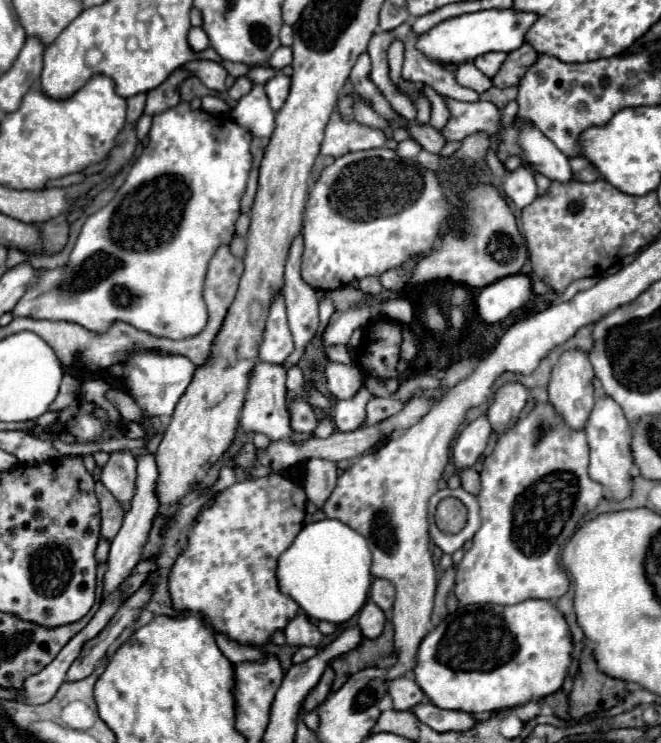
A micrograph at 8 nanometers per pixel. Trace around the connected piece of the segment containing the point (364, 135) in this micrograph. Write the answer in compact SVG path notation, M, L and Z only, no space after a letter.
M333 112L325 128L321 154L337 158L347 152L380 147L386 141L387 137L383 131L367 128L359 122L345 122L337 112Z

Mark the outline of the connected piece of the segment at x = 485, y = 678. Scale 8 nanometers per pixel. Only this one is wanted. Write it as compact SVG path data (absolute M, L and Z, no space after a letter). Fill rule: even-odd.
M525 600L525 602L515 604L515 606L497 606L497 604L465 606L465 608L455 610L453 614L449 614L437 628L433 628L425 636L425 640L423 640L423 644L419 646L419 652L417 652L417 666L415 666L413 674L415 674L415 680L417 680L419 688L431 698L431 702L435 706L447 708L447 710L461 710L461 712L469 712L469 714L485 714L485 712L499 712L499 710L509 710L509 708L515 708L515 706L523 706L529 700L543 702L545 696L557 692L563 686L563 680L565 680L565 676L569 672L569 666L573 662L571 654L573 654L573 640L571 640L569 624L567 624L565 616L559 612L559 608L549 600Z

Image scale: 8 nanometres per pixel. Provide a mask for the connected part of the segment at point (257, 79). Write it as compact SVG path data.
M251 68L245 76L255 84L265 84L269 78L273 78L277 72L273 68Z

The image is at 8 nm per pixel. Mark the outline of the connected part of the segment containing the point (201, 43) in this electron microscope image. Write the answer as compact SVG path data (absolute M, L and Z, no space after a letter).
M191 28L189 30L189 44L195 52L203 52L209 48L209 38L201 28Z

